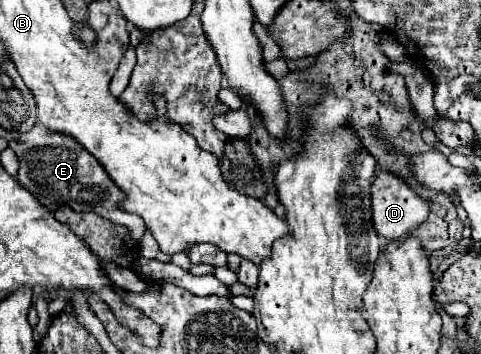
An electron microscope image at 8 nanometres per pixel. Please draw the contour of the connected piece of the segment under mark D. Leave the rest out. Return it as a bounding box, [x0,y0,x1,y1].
[371,169,431,239]

